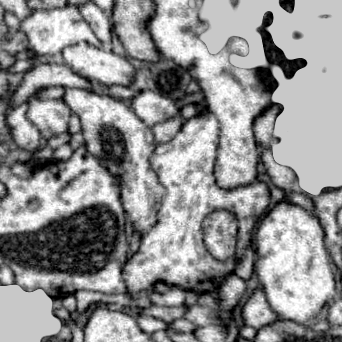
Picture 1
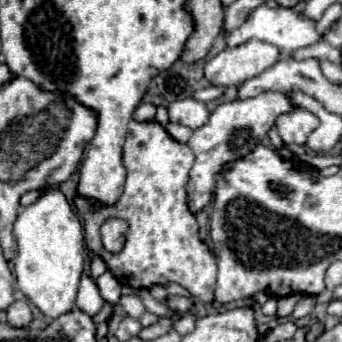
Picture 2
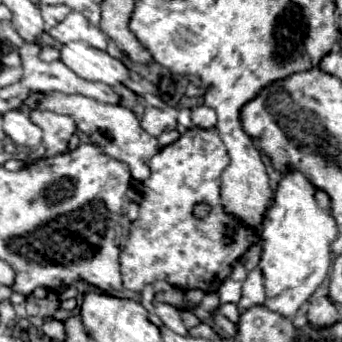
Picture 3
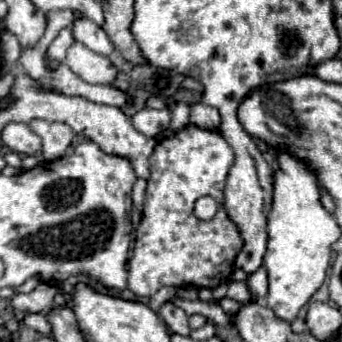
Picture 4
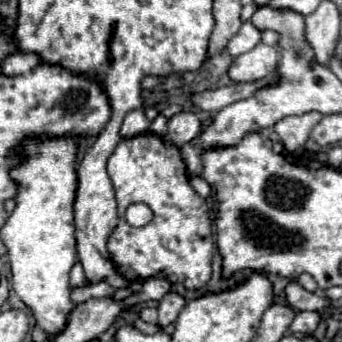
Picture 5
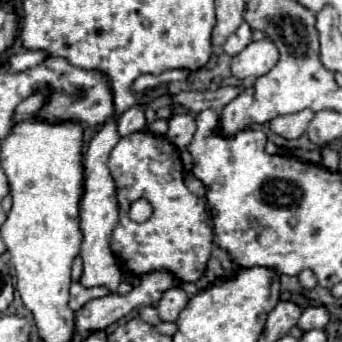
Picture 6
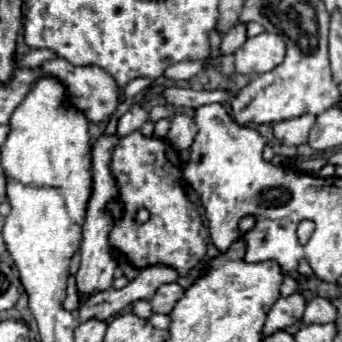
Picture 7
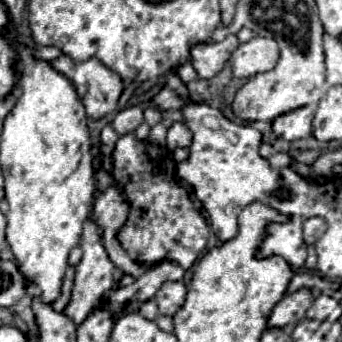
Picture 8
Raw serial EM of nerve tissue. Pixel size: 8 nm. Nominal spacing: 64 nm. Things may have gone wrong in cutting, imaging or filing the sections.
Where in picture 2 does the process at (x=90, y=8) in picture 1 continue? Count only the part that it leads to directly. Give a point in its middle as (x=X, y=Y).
(x=236, y=13)

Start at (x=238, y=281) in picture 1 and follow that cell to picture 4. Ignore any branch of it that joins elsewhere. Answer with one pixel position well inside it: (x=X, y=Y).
(x=237, y=291)

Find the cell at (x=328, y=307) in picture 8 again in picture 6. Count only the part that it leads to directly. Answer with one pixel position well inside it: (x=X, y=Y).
(x=313, y=318)

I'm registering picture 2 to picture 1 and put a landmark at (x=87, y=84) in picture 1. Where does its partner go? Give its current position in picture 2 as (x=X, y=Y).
(x=254, y=86)

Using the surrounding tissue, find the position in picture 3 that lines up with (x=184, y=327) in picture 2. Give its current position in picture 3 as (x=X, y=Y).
(x=153, y=320)

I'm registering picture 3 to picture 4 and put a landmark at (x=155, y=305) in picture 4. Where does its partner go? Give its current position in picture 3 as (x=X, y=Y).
(x=148, y=298)

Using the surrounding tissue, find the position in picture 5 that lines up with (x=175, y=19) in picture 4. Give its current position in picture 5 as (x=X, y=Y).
(x=172, y=20)

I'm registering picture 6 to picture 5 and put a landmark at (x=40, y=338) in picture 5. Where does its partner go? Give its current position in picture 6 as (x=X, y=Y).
(x=43, y=340)

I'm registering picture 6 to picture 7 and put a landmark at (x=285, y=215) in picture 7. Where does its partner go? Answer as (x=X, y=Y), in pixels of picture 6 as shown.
(x=294, y=214)

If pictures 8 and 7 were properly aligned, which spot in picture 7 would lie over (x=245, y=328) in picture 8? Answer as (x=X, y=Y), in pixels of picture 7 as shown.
(x=245, y=324)

